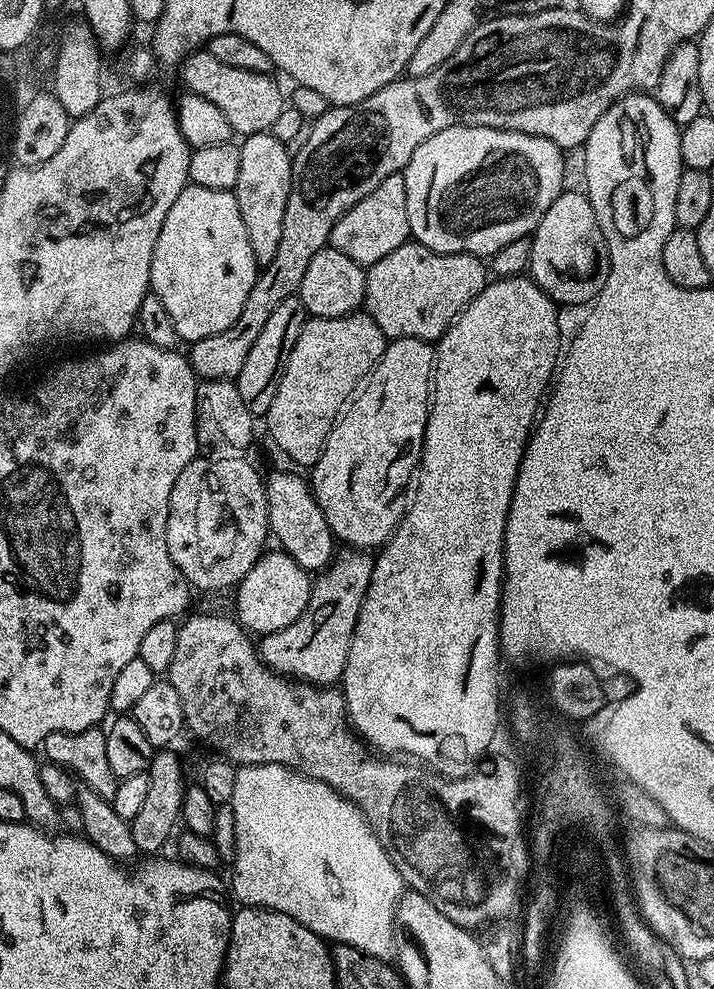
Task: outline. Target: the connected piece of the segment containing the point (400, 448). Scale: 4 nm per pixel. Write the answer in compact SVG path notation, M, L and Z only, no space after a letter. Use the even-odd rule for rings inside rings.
M398 338L385 347L382 358L372 367L354 402L349 403L330 430L318 462L310 469L312 493L341 545L361 550L376 550L387 544L402 518L392 503L400 490L413 479L424 448L424 431L428 425L430 393L434 388L436 353L427 340Z

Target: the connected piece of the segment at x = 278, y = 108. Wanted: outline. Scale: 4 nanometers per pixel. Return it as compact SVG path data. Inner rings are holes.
M207 50L189 52L179 65L178 71L184 75L184 84L191 95L206 98L213 106L222 110L226 122L230 122L233 133L241 137L253 136L259 132L267 132L274 126L274 118L282 114L286 100L280 93L278 85L269 74L258 74L254 70L237 70L234 66L226 66L214 59L214 54Z

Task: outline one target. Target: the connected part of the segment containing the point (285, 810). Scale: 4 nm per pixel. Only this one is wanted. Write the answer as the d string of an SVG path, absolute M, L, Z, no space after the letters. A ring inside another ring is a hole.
M245 764L237 767L230 807L232 810L232 837L236 843L236 852L230 861L230 867L232 867L230 892L232 888L233 894L241 900L239 902L241 905L250 908L269 908L286 914L297 920L302 926L306 926L315 936L328 942L349 944L371 956L388 958L393 955L396 942L396 908L400 904L400 897L406 891L406 885L404 879L398 874L394 862L388 857L388 851L382 846L382 842L378 842L374 830L368 825L368 819L356 805L330 786L309 776L304 776L292 768L281 764Z

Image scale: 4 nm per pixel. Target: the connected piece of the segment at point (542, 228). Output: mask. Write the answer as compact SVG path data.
M561 191L560 196L554 198L550 210L542 214L536 231L532 233L528 267L531 279L557 305L588 306L600 293L608 277L608 247L587 195L583 191L568 191Z

